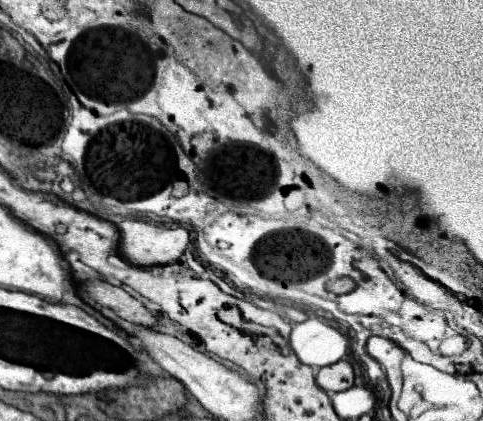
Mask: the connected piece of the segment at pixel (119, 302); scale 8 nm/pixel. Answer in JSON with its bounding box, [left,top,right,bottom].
[81,280,157,328]

